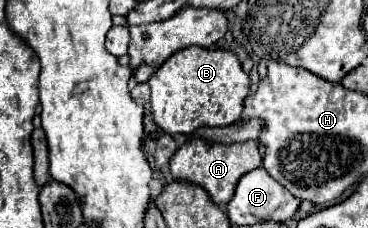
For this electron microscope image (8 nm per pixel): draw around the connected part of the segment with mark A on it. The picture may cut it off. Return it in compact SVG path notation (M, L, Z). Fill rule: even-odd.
M189 139L171 157L169 171L171 171L171 177L177 181L195 183L195 185L203 187L209 193L213 203L227 205L235 193L235 187L237 187L237 181L241 179L241 175L257 169L259 165L261 165L261 155L257 149L257 141L221 145L221 143L211 143L205 139Z

